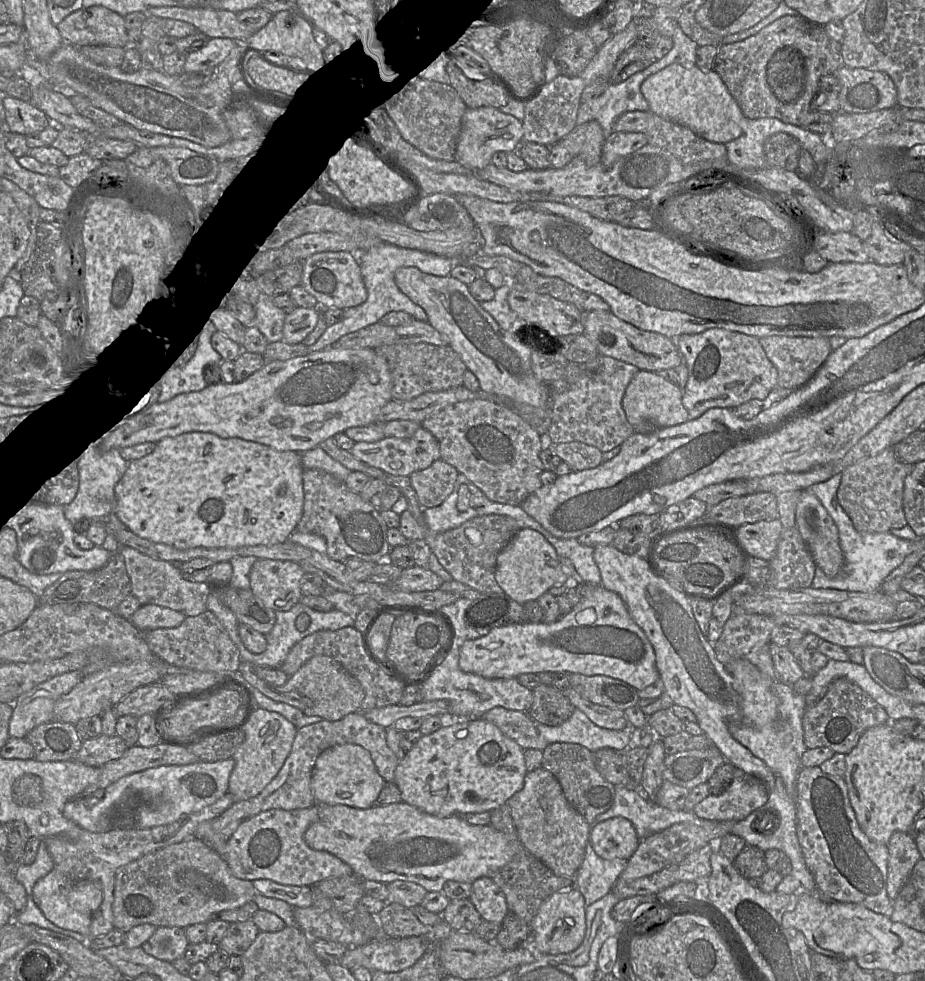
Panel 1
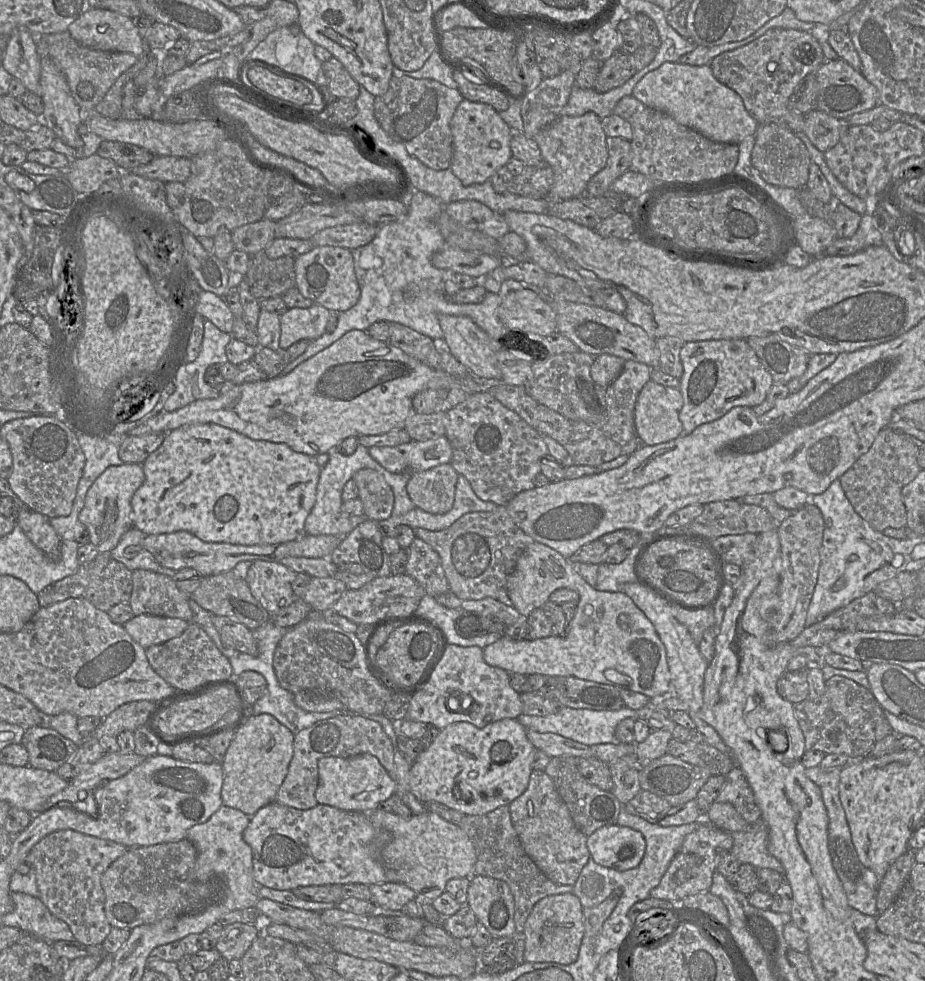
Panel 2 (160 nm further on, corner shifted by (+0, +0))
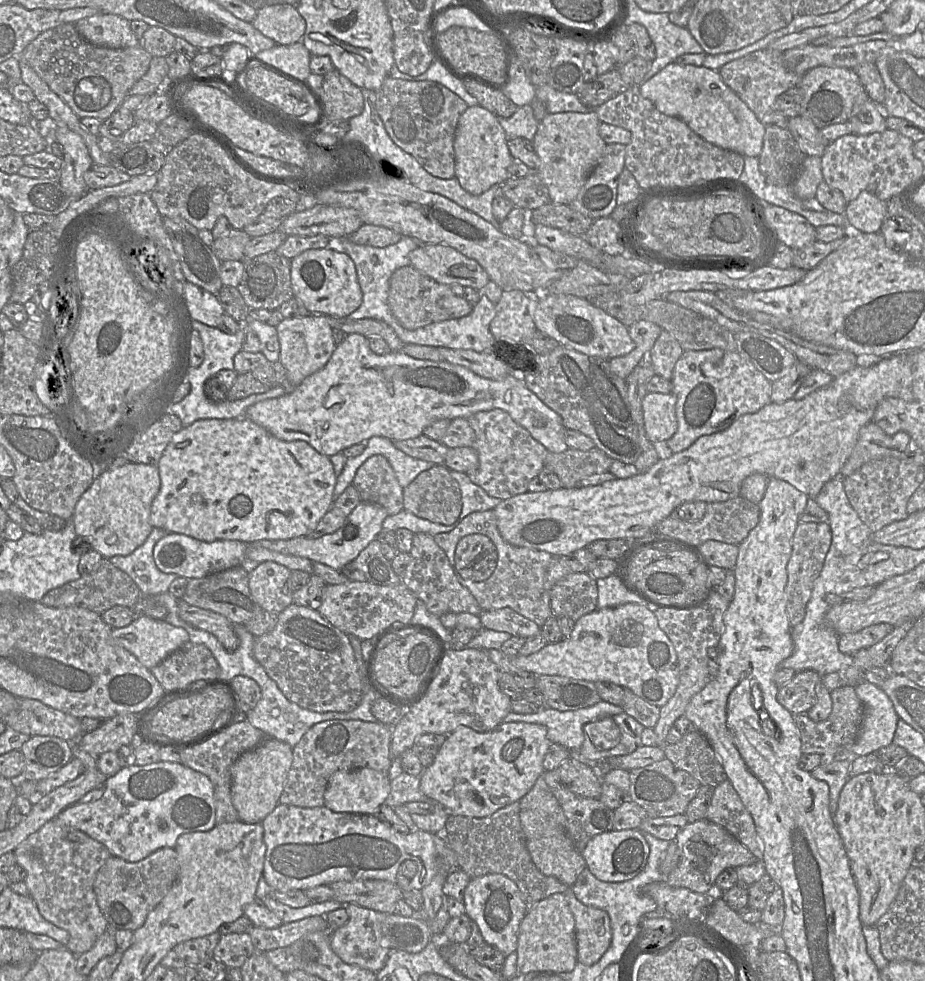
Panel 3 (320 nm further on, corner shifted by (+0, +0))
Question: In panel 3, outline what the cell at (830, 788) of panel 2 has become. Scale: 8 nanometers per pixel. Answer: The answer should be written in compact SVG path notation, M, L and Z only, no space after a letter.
M850 760L834 762L827 766L820 765L810 773L819 780L825 781L829 786L829 809L834 817L838 809L840 792L850 778Z

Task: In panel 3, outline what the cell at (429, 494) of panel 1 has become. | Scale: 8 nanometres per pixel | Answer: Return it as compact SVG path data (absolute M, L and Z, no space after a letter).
M434 465L404 488L403 506L419 518L451 525L462 511L461 490L445 465Z

